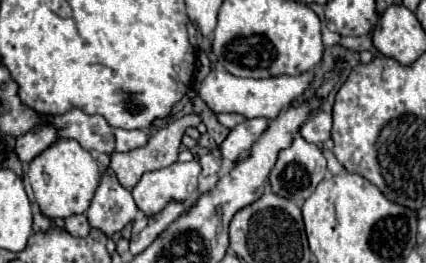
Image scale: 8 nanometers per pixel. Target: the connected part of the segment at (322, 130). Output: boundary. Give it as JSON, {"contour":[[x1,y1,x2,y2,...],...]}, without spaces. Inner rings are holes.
{"contour":[[318,111,316,115,312,115,300,129,300,135,310,141,310,143,324,143,328,137,330,137,330,131,332,131,332,115,326,113,326,111]]}

